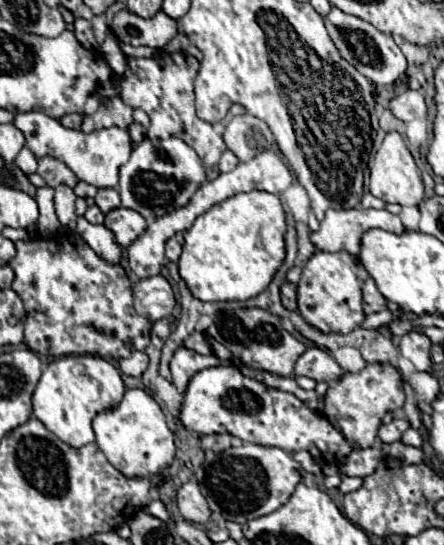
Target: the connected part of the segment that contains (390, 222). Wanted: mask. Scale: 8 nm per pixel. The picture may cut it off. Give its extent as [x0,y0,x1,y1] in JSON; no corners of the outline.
[310,209,404,255]

